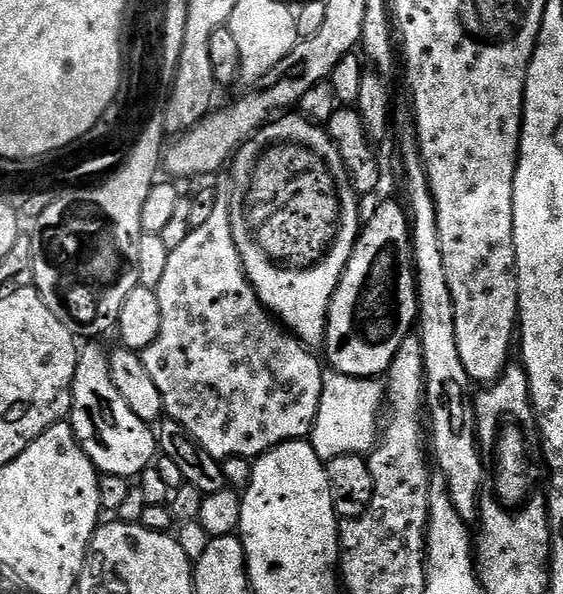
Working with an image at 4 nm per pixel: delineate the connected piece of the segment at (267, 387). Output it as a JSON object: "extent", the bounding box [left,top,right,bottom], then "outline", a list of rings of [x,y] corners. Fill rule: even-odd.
{"extent":[140,192,323,459],"outline":[[[218,192],[215,201],[215,211],[211,211],[211,216],[207,219],[207,223],[203,223],[203,227],[190,229],[183,243],[180,243],[175,250],[169,251],[167,267],[163,267],[161,276],[156,278],[155,281],[157,298],[159,299],[159,311],[161,312],[159,335],[155,343],[151,343],[143,350],[140,358],[145,365],[147,375],[151,375],[151,379],[155,379],[155,387],[159,387],[159,395],[163,395],[163,407],[168,420],[178,421],[201,444],[203,451],[207,451],[207,455],[218,459],[229,457],[256,459],[277,445],[282,445],[288,441],[299,441],[308,438],[312,434],[313,425],[317,421],[319,399],[321,398],[321,388],[323,387],[323,365],[319,357],[319,362],[317,362],[317,357],[313,354],[316,352],[310,346],[304,345],[299,338],[293,336],[257,298],[257,293],[245,273],[239,251],[235,247],[235,239],[231,231],[229,199],[230,194],[228,192]]]}

